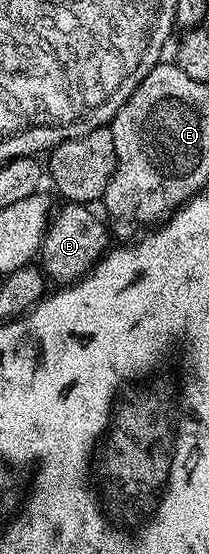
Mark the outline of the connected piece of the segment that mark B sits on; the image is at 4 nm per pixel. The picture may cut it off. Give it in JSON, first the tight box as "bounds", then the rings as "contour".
{"bounds":[37,202,113,285],"contour":[[[68,202],[62,206],[60,211],[58,208],[52,214],[47,229],[43,232],[43,244],[37,248],[37,259],[48,280],[56,279],[56,284],[70,285],[83,278],[107,254],[113,239],[108,224],[103,224],[91,212],[90,206]]]}

